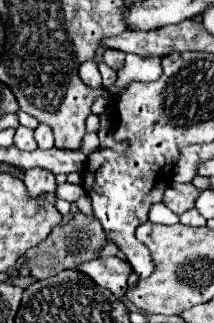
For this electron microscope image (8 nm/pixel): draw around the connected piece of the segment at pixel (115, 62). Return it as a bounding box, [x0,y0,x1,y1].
[102,49,124,71]

